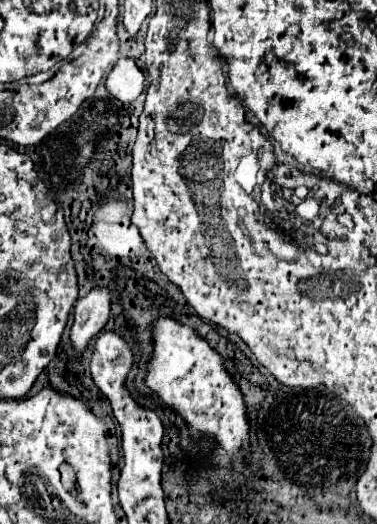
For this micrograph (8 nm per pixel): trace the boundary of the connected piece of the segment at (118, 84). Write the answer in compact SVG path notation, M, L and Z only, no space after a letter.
M116 64L106 78L106 88L114 98L130 104L144 90L144 74L136 64Z

